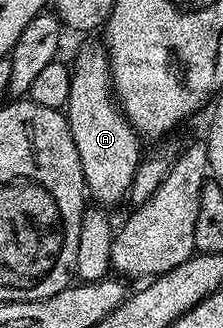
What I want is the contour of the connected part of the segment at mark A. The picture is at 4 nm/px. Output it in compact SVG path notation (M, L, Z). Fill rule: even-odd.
M105 45L82 46L78 55L72 61L72 92L68 92L68 100L65 104L64 113L72 140L76 140L76 148L80 152L80 164L84 168L84 180L89 197L96 200L97 205L103 208L111 208L118 201L125 199L130 192L130 181L136 172L140 161L138 154L139 135L132 132L130 122L124 117L121 109L116 108L113 85L108 84L108 55Z

